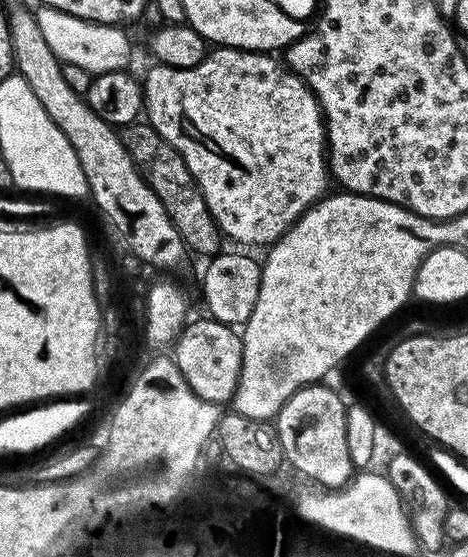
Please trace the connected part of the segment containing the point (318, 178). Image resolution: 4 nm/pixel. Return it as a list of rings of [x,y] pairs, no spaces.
[[[218,47],[211,50],[206,59],[192,69],[154,65],[142,83],[142,98],[145,118],[150,126],[156,129],[156,133],[160,133],[160,137],[164,137],[164,141],[168,141],[168,145],[172,145],[172,149],[176,149],[180,157],[184,157],[184,165],[188,165],[192,177],[198,182],[198,188],[202,191],[208,209],[223,236],[227,240],[235,239],[236,242],[243,243],[243,248],[262,246],[265,248],[267,245],[273,245],[308,208],[314,206],[327,194],[326,186],[331,186],[332,176],[328,170],[328,140],[322,106],[318,103],[318,98],[310,92],[308,84],[295,71],[290,70],[281,58],[273,54],[239,51],[237,47]]]

